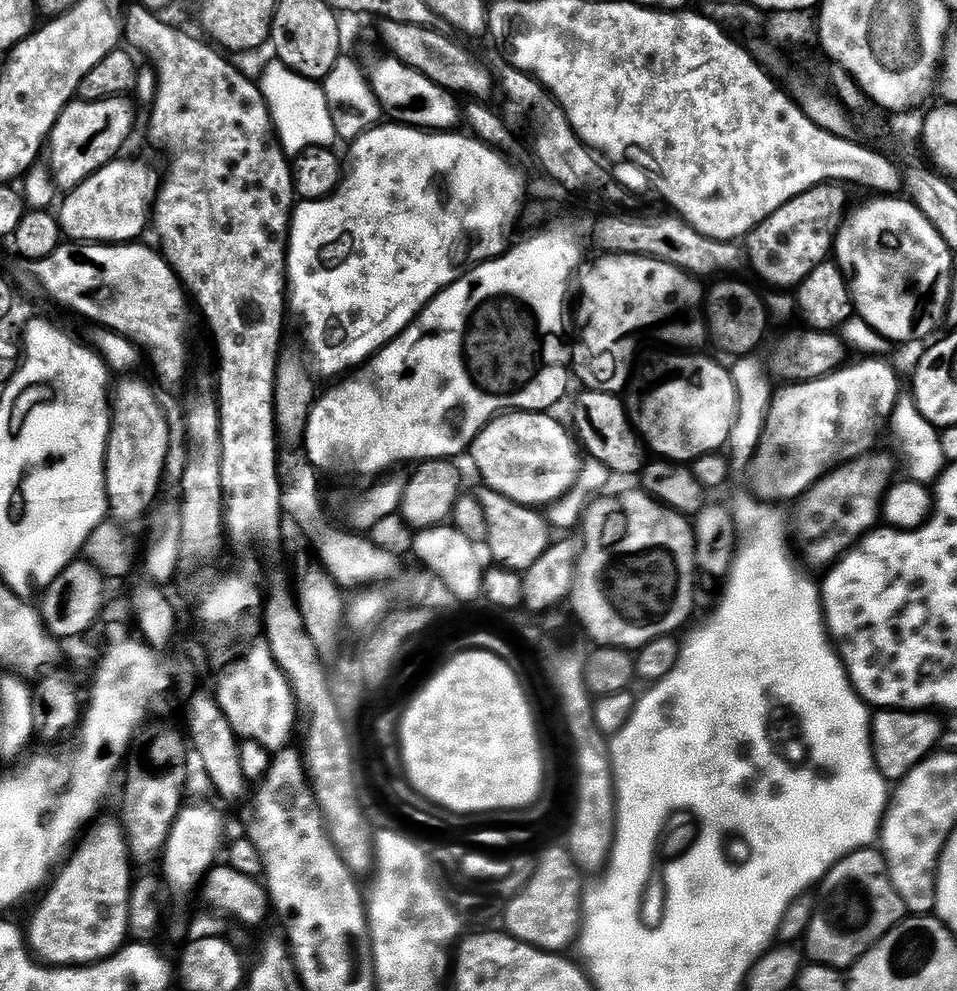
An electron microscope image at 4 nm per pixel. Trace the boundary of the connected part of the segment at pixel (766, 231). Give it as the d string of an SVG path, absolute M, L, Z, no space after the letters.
M840 182L819 184L817 188L798 194L793 200L787 200L781 208L774 210L770 218L763 220L746 237L746 260L750 268L753 268L766 283L773 284L776 288L795 289L808 277L810 270L814 270L829 259L836 243L836 233L840 231L850 212L847 191L849 192L849 189Z

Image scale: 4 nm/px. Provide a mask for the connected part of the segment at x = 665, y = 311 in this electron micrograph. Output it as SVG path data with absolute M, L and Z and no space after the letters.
M604 254L599 257L601 260L596 260L588 269L583 269L580 280L580 324L584 329L580 332L580 345L576 349L571 349L570 352L570 368L578 379L584 383L585 389L591 390L597 394L603 392L620 392L628 384L628 375L632 372L632 363L636 360L636 351L639 350L640 344L644 344L647 340L653 340L656 344L673 344L673 349L676 350L696 350L703 340L706 340L706 296L700 292L701 281L683 272L680 268L670 266L661 260L655 260L649 256L617 256L615 254Z

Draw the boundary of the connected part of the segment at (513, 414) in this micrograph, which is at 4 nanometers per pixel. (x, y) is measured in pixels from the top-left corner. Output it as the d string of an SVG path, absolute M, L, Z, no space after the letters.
M513 410L497 416L470 445L483 483L519 504L551 506L562 499L575 485L582 467L577 441L565 425L564 428L552 414Z

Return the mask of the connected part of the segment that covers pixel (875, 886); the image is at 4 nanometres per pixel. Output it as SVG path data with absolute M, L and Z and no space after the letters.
M857 850L842 857L819 885L820 900L818 896L806 933L806 956L811 963L841 970L851 969L894 925L904 919L906 909L888 876L888 864L879 851L872 851Z

